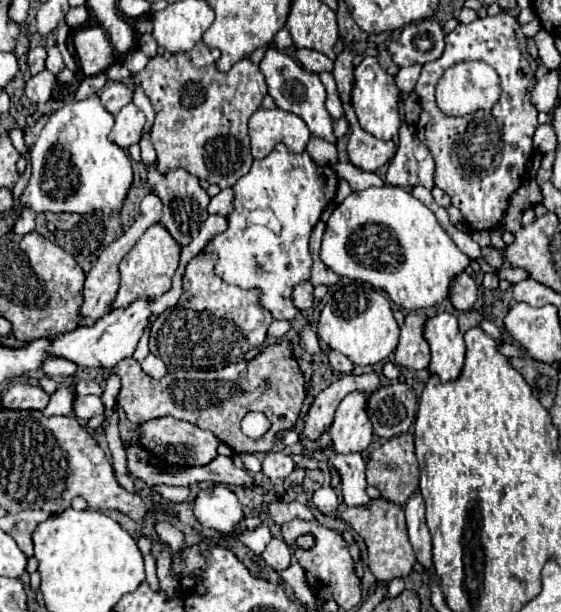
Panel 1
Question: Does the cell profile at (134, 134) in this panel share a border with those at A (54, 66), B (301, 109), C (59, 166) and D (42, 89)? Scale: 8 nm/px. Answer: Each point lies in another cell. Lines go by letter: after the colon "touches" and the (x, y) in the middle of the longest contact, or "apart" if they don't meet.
A: apart
B: apart
C: touches (113, 141)
D: apart

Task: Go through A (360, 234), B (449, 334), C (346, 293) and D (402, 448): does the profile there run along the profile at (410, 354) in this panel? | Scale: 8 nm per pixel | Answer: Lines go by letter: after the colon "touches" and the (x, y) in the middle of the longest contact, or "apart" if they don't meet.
A: touches (415, 310)
B: touches (426, 341)
C: touches (398, 339)
D: apart

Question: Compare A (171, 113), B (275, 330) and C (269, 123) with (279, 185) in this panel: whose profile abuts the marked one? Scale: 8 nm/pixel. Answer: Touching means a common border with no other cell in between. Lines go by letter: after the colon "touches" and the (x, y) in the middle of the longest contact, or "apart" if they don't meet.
A: touches (245, 174)
B: touches (282, 319)
C: touches (275, 146)

